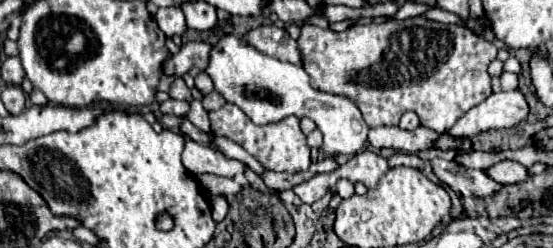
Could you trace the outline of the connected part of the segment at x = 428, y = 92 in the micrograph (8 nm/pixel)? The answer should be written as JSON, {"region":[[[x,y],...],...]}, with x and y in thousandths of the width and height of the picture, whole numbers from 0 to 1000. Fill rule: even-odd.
{"region":[[[767,65],[637,105],[622,129],[553,97],[546,105],[539,194],[561,339],[579,347],[579,371],[633,395],[669,516],[720,508],[723,468],[745,444],[756,460],[763,508],[788,532],[810,524],[839,452],[890,379],[879,274],[901,210],[890,169],[857,137],[843,97],[796,97]],[[684,250],[687,331],[637,323],[647,290],[669,282]]]}

